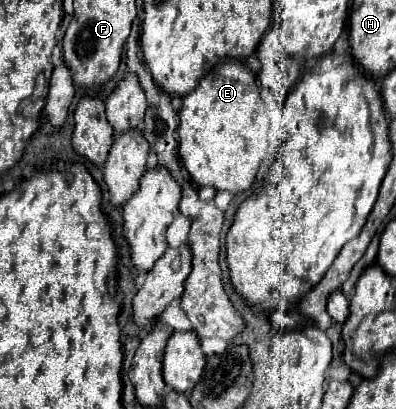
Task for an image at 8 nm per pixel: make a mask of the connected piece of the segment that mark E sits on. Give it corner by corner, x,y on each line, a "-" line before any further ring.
222,60
198,86
182,100
180,108
180,144
178,154
190,178
200,186
226,190
232,194
246,192
268,154
270,118
260,98
256,74
244,62

